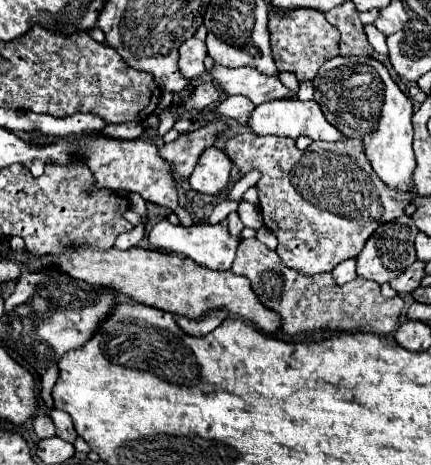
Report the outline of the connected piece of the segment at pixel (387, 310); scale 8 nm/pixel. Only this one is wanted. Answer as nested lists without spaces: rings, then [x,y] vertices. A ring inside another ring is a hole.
[[[257,238],[241,240],[231,270],[249,278],[257,298],[263,302],[263,306],[279,314],[281,330],[289,336],[305,334],[307,338],[311,338],[327,332],[333,334],[361,330],[369,330],[375,334],[391,334],[393,328],[397,328],[403,308],[403,300],[399,296],[385,298],[377,282],[369,282],[361,276],[347,282],[345,286],[339,286],[329,272],[315,276],[297,274],[281,262],[275,250],[269,250]]]

